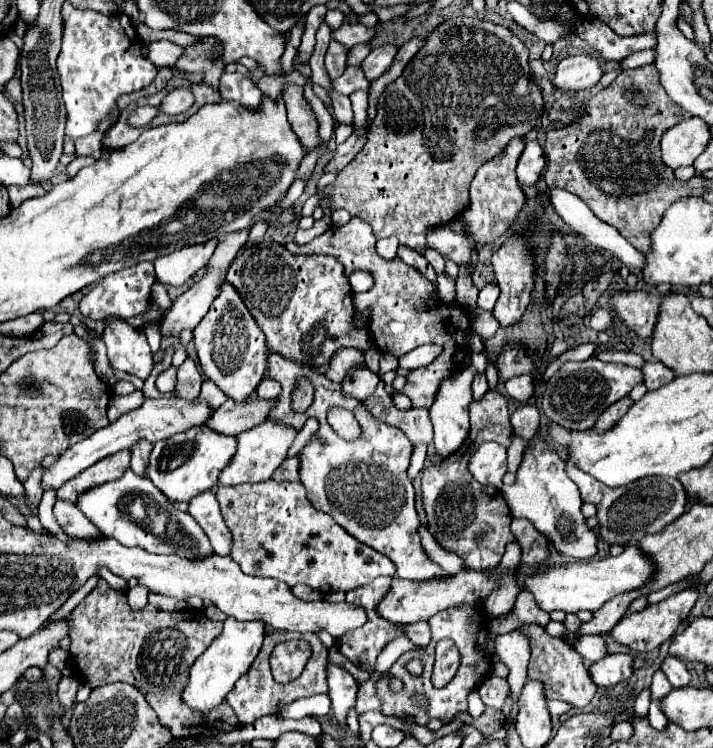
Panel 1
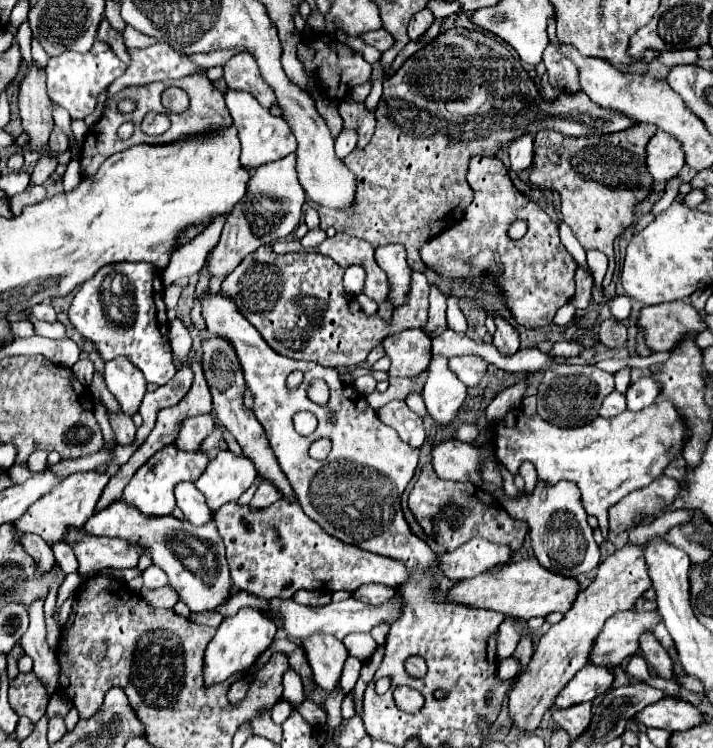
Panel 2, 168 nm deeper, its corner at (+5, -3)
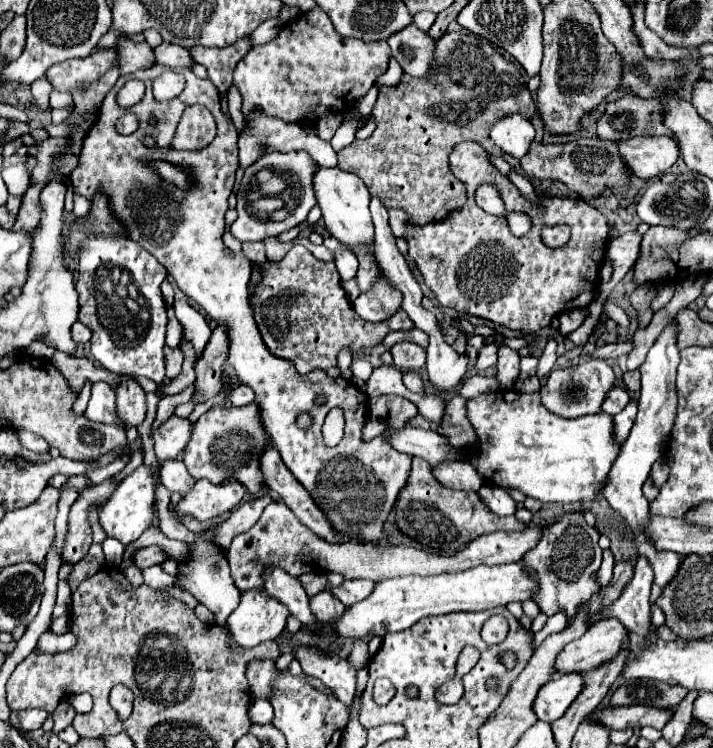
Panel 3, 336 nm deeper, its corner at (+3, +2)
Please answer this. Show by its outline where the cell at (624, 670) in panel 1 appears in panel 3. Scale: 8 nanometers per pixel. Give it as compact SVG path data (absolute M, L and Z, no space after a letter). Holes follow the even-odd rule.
M566 673L552 677L548 683L544 683L536 695L534 701L534 713L540 721L556 721L562 717L562 713L568 709L568 705L576 699L576 693L580 693L582 675L578 673Z

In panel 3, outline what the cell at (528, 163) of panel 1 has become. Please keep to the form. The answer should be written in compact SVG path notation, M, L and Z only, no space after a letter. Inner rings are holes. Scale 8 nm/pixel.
M506 115L490 129L490 139L508 155L524 157L528 145L534 141L534 127L520 115Z

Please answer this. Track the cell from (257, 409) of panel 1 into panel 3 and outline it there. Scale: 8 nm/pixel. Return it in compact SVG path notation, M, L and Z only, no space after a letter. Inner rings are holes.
M172 415L168 421L164 421L156 431L154 431L154 453L160 461L166 459L176 459L184 445L188 443L188 437L192 433L192 423L188 419Z

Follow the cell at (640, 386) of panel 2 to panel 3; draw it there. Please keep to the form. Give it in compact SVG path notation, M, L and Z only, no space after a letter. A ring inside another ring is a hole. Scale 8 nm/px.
M630 401L630 405L626 405L624 411L620 411L618 415L612 417L612 421L614 421L614 437L616 437L618 445L622 445L628 439L634 417L636 417L636 401Z

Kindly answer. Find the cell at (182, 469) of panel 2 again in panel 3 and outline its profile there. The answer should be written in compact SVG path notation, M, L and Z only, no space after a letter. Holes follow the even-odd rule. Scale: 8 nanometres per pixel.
M140 465L132 475L128 475L110 495L106 505L100 505L100 527L106 533L106 537L114 537L124 545L130 545L136 541L152 521L152 505L154 505L154 491L156 491L156 479L152 479L152 471L146 465Z

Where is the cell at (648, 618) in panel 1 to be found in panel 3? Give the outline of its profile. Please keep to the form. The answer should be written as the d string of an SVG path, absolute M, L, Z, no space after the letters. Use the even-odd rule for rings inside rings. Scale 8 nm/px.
M598 621L596 625L588 627L588 631L580 637L570 641L556 657L554 669L556 673L584 673L584 669L596 669L596 665L600 665L600 661L608 661L608 657L612 657L612 653L616 653L616 649L620 649L620 641L624 641L624 637L628 637L628 629L624 629L624 625L620 625L618 621Z

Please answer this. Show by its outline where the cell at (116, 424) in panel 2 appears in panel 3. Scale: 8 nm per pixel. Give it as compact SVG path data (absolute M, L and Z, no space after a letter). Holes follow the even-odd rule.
M92 383L92 397L84 415L96 423L120 425L120 421L116 421L116 395L108 383Z

